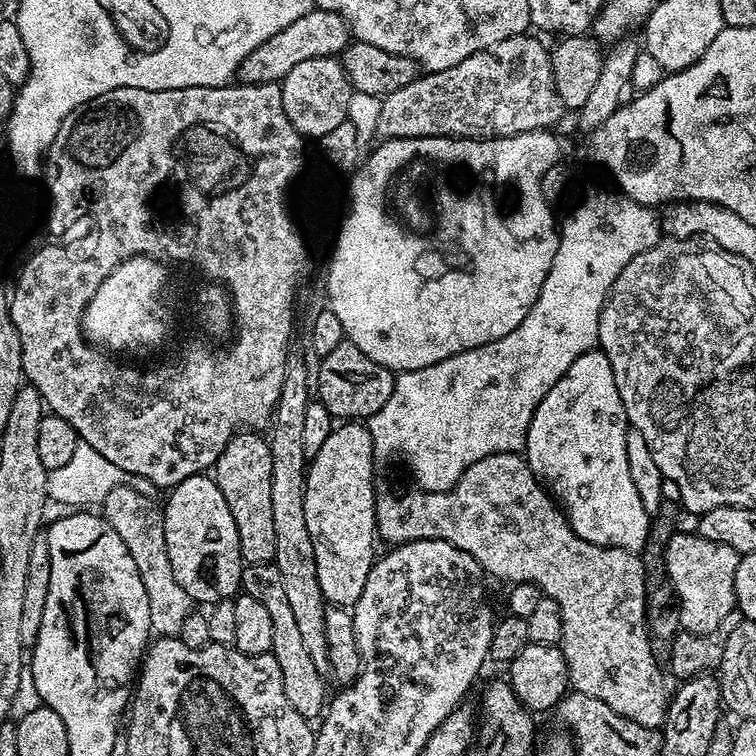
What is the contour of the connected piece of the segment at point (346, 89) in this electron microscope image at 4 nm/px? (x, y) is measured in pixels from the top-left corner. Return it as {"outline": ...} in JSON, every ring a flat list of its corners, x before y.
{"outline":[[333,57,310,58,310,62,301,62,286,74,280,84,282,106,286,118,294,126,294,130,305,138,319,138,330,134,334,126,347,120,347,102,352,94,344,68,339,59]]}

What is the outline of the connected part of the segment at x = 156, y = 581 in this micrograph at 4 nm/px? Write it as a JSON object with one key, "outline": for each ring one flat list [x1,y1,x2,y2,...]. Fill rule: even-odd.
{"outline":[[122,483,110,491,102,503,102,515,108,525,118,532,118,538,126,542,130,558,134,558,134,563,138,566,138,578,142,578,142,586,146,586,148,621,153,633,160,638,176,638,182,630,182,622,193,611,194,602,186,590,178,586,178,578,174,578,174,569,170,567,161,505,156,505,146,493,128,487,127,483]]}

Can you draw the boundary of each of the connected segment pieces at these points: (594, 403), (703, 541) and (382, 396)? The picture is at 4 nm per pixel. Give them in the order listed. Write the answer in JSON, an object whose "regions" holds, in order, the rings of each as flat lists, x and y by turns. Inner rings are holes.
{"regions":[[[593,350,576,359,574,366,550,386,546,398,542,398,534,410,528,427,526,459,536,479,568,517,568,525,578,538,603,548,625,548,628,552,639,553,646,542,650,517,630,479,630,462,626,462,626,434,629,430,628,415,614,382,610,358,606,358,602,351]],[[699,534,691,535,673,536,666,550,666,566,676,591,683,631,710,636,719,633,720,623,734,612,734,574,741,553,730,546,722,546,722,542,710,542,710,538,702,538]],[[345,338,330,354,326,354,319,361,320,369,314,372,314,392,318,395,319,403,326,406,326,410,333,418,344,422,360,422,375,412,381,411,386,404,386,398,396,385,396,376,391,368,384,368,375,360,366,358,358,346,354,346]]]}

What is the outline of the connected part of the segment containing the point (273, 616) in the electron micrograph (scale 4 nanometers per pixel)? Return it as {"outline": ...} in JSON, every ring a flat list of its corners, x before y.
{"outline":[[274,562,266,564,244,564,240,570,240,586,247,595,258,598,262,606,266,606,270,614,270,623,274,626,274,642,271,654,278,658,278,667,282,670,282,690,286,690,286,699,290,706,302,714,302,718,312,722,325,711,326,695,324,696,325,673,319,672,302,643,294,614,290,611,290,602,282,594,282,574,278,574,278,566]]}

